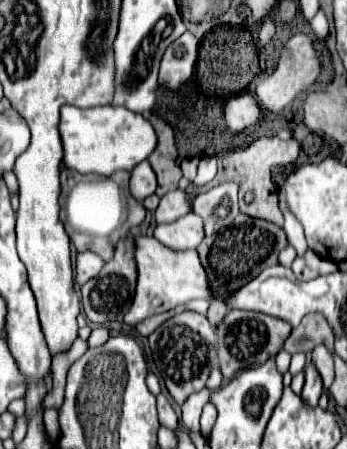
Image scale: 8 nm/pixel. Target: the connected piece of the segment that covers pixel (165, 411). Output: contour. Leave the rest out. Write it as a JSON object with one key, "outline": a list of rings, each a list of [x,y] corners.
{"outline":[[[158,394],[156,398],[158,398],[156,408],[158,408],[158,420],[160,420],[160,424],[166,426],[166,428],[176,428],[178,426],[178,416],[172,410],[170,402],[164,398],[164,394]]]}

